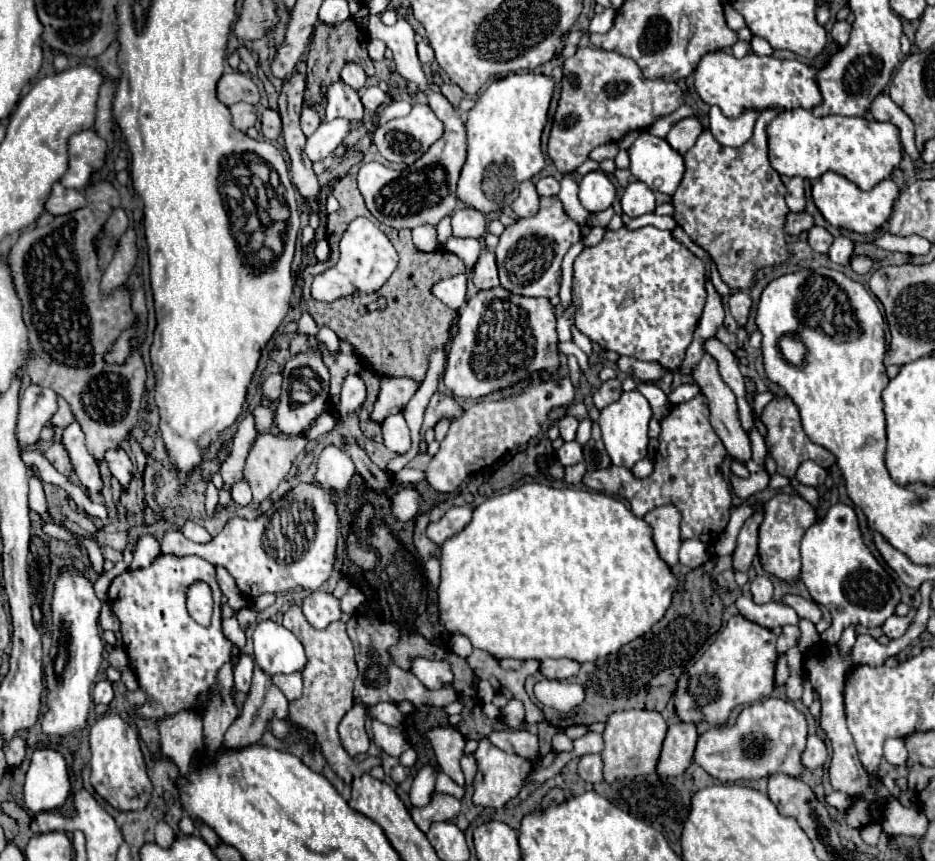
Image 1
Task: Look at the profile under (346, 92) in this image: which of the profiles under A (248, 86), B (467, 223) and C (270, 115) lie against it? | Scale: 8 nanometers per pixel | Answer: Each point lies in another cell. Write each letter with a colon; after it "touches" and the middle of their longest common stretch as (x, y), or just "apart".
A: apart
B: apart
C: apart

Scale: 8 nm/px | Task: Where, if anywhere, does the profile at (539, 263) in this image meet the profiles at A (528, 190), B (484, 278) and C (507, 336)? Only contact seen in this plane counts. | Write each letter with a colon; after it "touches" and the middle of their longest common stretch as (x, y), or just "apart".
A: touches (534, 214)
B: touches (496, 267)
C: touches (521, 295)

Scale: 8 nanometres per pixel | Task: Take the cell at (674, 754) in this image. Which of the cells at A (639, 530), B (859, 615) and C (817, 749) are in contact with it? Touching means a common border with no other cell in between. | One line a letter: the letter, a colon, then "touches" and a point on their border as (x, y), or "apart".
A: apart
B: apart
C: apart

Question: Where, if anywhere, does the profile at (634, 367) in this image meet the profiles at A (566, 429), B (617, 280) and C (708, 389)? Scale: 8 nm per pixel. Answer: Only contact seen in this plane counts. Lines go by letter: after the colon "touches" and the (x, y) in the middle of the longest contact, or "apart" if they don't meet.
A: apart
B: touches (646, 361)
C: apart

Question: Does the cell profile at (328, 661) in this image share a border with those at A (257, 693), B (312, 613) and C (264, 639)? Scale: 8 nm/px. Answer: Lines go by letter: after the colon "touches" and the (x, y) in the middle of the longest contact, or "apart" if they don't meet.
A: touches (288, 710)
B: touches (313, 625)
C: touches (300, 643)

